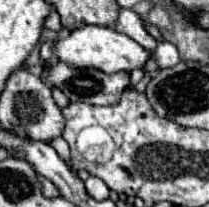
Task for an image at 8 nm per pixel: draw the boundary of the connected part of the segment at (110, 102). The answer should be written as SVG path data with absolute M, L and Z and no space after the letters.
M54 62L54 66L42 68L42 74L72 102L94 106L114 106L130 86L130 72L106 74L100 70L72 70L70 66L64 66L64 62Z

